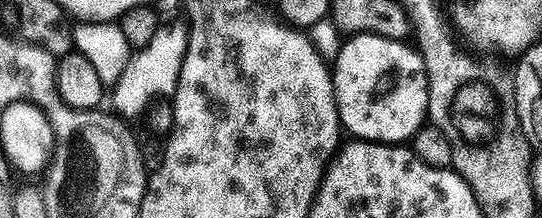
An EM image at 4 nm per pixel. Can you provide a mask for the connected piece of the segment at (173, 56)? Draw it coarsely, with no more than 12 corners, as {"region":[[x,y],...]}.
{"region":[[161,23],[110,88],[121,117],[176,93],[187,23]]}

